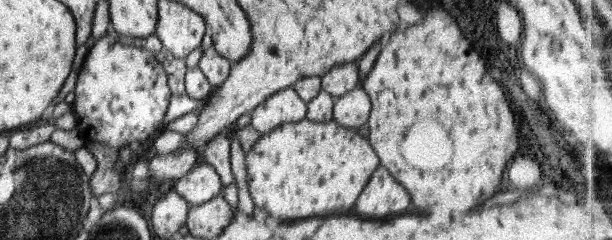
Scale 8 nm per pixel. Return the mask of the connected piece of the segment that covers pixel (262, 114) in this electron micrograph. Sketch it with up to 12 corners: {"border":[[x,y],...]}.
{"border":[[293,87],[267,97],[250,126],[267,134],[306,119],[307,103]]}

